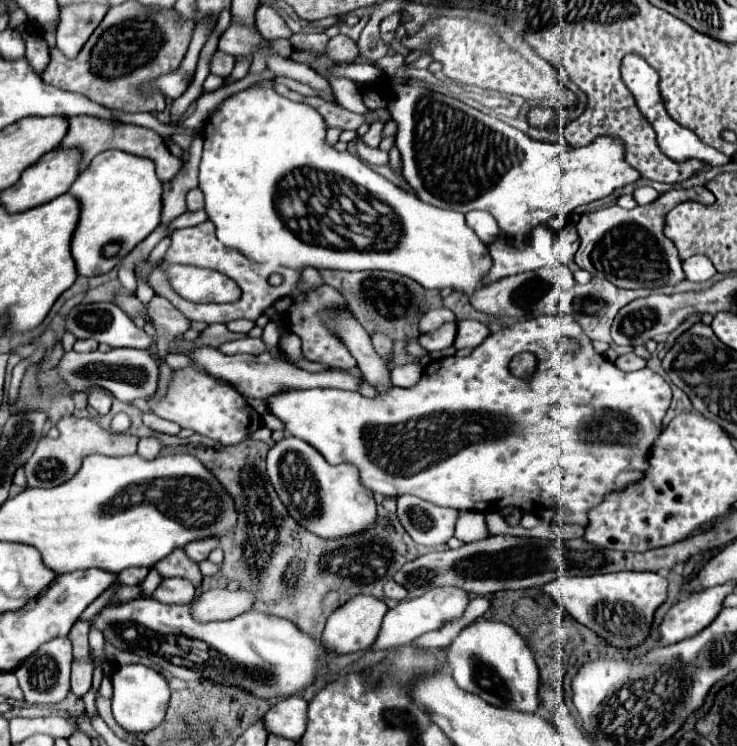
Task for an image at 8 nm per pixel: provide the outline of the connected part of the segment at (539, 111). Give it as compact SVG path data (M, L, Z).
M532 107L528 111L528 123L536 129L554 129L556 125L556 119L554 119L554 113L550 109L544 109L544 107Z

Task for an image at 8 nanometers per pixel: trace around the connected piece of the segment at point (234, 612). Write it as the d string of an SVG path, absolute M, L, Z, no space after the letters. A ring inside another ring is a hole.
M212 589L202 593L194 603L190 603L190 613L200 623L234 619L252 607L252 599L254 597L248 591Z

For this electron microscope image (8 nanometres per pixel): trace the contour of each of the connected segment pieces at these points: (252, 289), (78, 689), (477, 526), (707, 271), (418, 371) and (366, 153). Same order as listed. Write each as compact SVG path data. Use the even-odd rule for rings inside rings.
M204 221L196 227L186 227L186 229L176 229L172 233L172 243L162 259L162 265L158 269L154 269L154 273L150 275L150 287L154 289L156 295L160 297L166 297L178 311L182 311L190 321L204 321L204 323L228 323L232 319L250 319L250 321L256 321L274 301L282 299L282 297L290 297L298 285L296 283L288 283L292 277L300 277L298 271L294 269L288 269L288 267L282 267L282 265L274 265L274 263L256 263L256 261L250 261L246 259L242 253L238 253L236 249L230 249L226 245L222 245L218 239L216 239L216 227L212 221ZM170 265L198 265L198 267L208 267L208 269L214 269L214 271L220 271L224 275L228 275L230 279L234 279L240 289L242 289L242 297L234 303L226 303L226 305L214 305L214 303L208 303L208 305L196 305L196 303L190 303L186 299L182 299L180 295L174 293L174 289L170 287L168 283L168 277L166 277L166 269ZM272 273L280 273L284 279L284 283L280 287L272 287L268 285L268 277Z
M90 657L72 661L72 693L76 697L82 697L90 689L92 671L94 671L94 663Z
M462 511L460 519L456 523L454 537L458 537L464 543L470 543L470 541L488 537L484 515L482 513L474 513L474 511Z
M694 255L686 261L682 261L682 269L684 269L688 281L708 281L716 275L716 269L706 255Z
M406 363L406 365L394 365L390 369L390 379L396 387L410 387L418 377L422 375L422 365L420 363Z
M360 137L354 139L356 143L356 155L368 163L374 163L374 165L386 165L388 163L388 153L380 151L380 149L374 149L374 147L366 147L366 143L362 143Z

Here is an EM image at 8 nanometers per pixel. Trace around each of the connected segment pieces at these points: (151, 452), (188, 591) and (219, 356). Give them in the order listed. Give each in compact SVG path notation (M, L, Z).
M144 437L144 439L140 439L140 443L138 443L138 455L142 459L154 459L154 457L158 457L158 451L160 451L160 441L156 437Z
M164 579L160 587L154 591L154 599L168 605L188 605L196 595L194 585L188 579Z
M198 347L190 353L190 357L194 361L198 361L210 375L222 377L226 381L230 381L240 393L256 397L256 399L266 399L274 393L278 393L278 389L282 387L290 387L290 389L310 389L310 387L336 387L336 389L350 389L356 391L358 389L358 377L352 377L348 373L342 371L320 371L320 373L308 373L304 369L298 369L286 361L278 361L274 359L270 353L262 353L262 355L224 355L218 349L212 347Z

